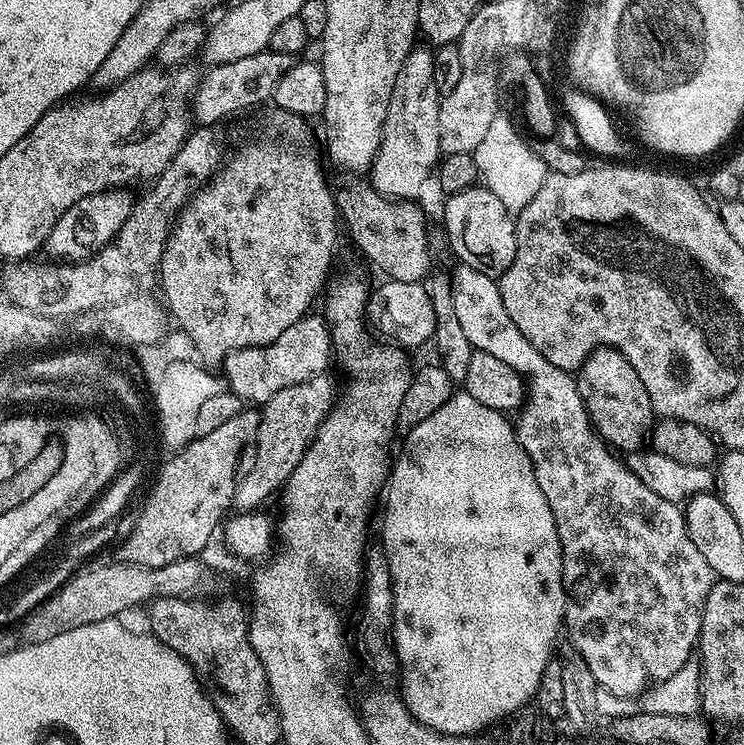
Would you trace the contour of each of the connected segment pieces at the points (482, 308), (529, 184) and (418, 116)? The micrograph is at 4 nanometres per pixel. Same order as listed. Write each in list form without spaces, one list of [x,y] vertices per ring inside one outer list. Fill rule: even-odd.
[[[460,264],[457,269],[452,280],[450,279],[452,305],[454,306],[454,318],[458,318],[458,323],[461,324],[466,338],[470,338],[475,351],[494,354],[494,358],[506,362],[506,366],[510,366],[510,370],[514,370],[526,381],[524,403],[515,417],[514,427],[518,442],[526,450],[526,454],[534,466],[534,478],[538,478],[538,486],[542,486],[542,494],[546,494],[546,502],[550,502],[550,514],[554,514],[554,522],[562,546],[562,574],[564,575],[563,585],[566,597],[563,627],[566,629],[566,636],[568,632],[569,638],[572,639],[569,640],[571,647],[575,648],[578,654],[582,654],[586,666],[590,666],[590,674],[594,674],[597,685],[603,691],[605,688],[609,697],[643,697],[650,686],[678,674],[678,670],[682,670],[682,666],[693,659],[700,639],[704,603],[712,589],[714,573],[710,570],[706,558],[702,558],[698,546],[694,546],[694,542],[690,542],[690,534],[686,530],[681,505],[672,504],[666,498],[658,498],[658,494],[654,494],[654,490],[649,490],[642,482],[642,478],[635,476],[629,470],[627,463],[613,449],[609,448],[605,441],[600,439],[600,435],[597,434],[592,426],[592,421],[588,418],[588,411],[584,409],[575,375],[565,368],[554,366],[554,362],[542,358],[542,354],[528,341],[526,334],[522,334],[522,330],[518,330],[518,326],[514,326],[510,314],[506,314],[506,306],[502,306],[499,283],[493,277],[482,274],[465,264]]]
[[[504,114],[497,115],[496,120],[490,122],[490,130],[486,130],[482,142],[478,142],[474,155],[483,187],[489,188],[502,201],[502,206],[506,206],[506,210],[513,214],[519,214],[528,205],[530,198],[538,194],[542,182],[550,174],[531,143],[520,137],[519,130]]]
[[[413,47],[404,59],[386,110],[380,148],[370,169],[370,187],[393,200],[416,200],[442,156],[438,122],[442,96],[432,85],[436,80],[436,64],[427,52],[429,49],[424,48]]]

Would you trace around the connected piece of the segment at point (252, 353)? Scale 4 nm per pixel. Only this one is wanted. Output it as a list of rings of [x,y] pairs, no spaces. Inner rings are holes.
[[[309,314],[304,316],[290,330],[278,334],[274,342],[264,344],[260,348],[243,348],[225,356],[223,379],[227,391],[240,397],[241,401],[253,400],[253,405],[263,406],[278,390],[286,390],[286,386],[298,386],[298,382],[306,382],[311,376],[327,373],[328,359],[332,356],[334,341],[323,315]]]

